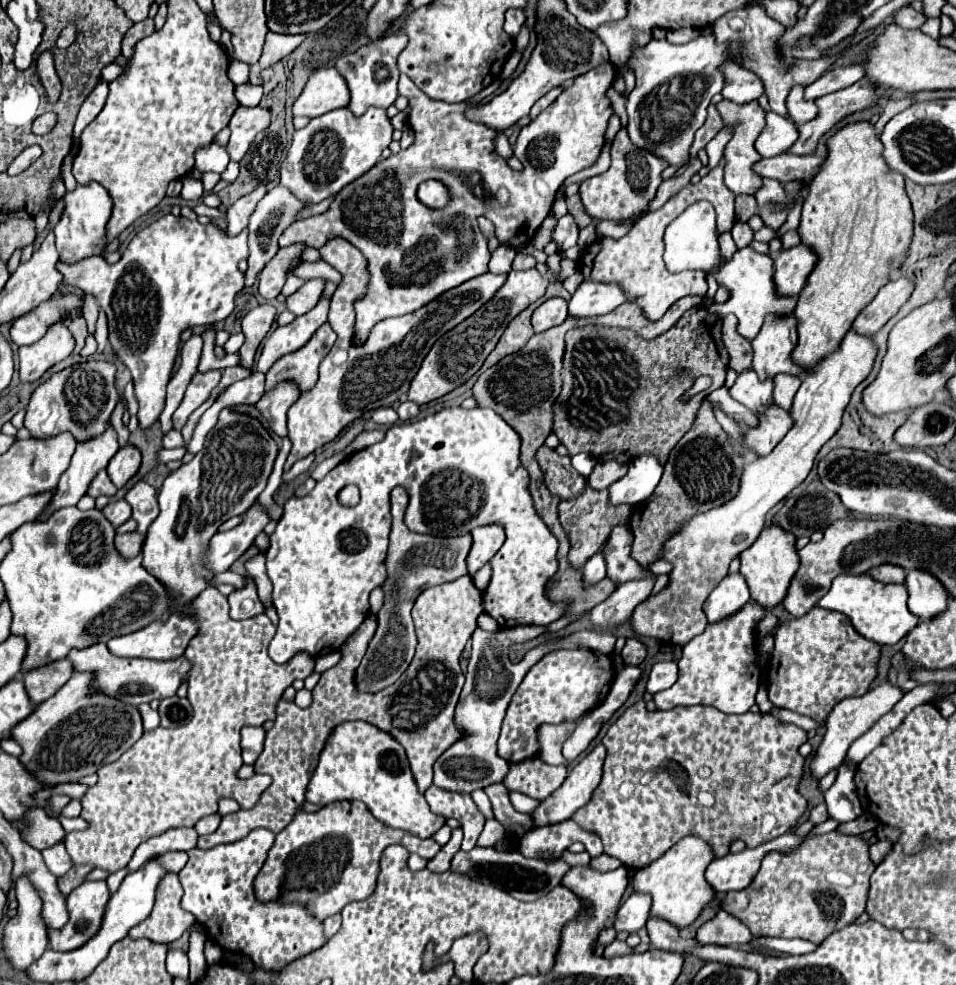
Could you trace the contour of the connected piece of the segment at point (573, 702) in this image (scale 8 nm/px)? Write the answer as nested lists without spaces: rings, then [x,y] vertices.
[[[559,650],[545,655],[536,663],[519,689],[515,691],[499,737],[499,757],[509,763],[519,763],[539,755],[537,729],[545,723],[561,725],[577,721],[593,707],[601,705],[613,683],[613,659],[596,651]]]

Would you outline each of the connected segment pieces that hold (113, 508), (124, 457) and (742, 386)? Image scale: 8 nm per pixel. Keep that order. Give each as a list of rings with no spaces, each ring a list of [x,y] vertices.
[[[125,499],[113,501],[103,509],[103,515],[105,515],[107,521],[113,523],[113,527],[121,527],[127,519],[131,519],[131,507]]]
[[[127,445],[127,447],[119,449],[117,455],[109,461],[109,467],[107,467],[109,479],[113,481],[113,485],[115,485],[117,489],[121,489],[121,487],[127,485],[127,481],[129,481],[131,477],[137,475],[139,465],[141,465],[139,451],[137,451],[133,445]]]
[[[753,369],[741,373],[731,387],[731,397],[753,411],[757,417],[765,413],[773,405],[773,381],[761,383]]]

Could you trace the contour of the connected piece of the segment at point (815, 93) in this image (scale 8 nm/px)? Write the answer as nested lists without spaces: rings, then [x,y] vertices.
[[[853,63],[853,65],[845,65],[845,67],[833,67],[821,79],[817,79],[813,85],[809,85],[805,89],[805,97],[817,99],[817,97],[823,97],[827,93],[841,91],[841,89],[857,83],[861,77],[865,77],[865,69],[861,63]]]

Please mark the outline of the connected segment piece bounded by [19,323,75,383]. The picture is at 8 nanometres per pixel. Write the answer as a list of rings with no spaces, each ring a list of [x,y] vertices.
[[[63,323],[51,327],[37,343],[19,349],[19,377],[23,383],[33,383],[43,377],[47,369],[63,361],[73,351],[73,337]]]

